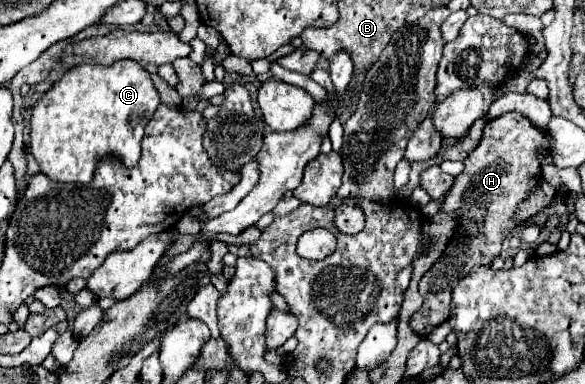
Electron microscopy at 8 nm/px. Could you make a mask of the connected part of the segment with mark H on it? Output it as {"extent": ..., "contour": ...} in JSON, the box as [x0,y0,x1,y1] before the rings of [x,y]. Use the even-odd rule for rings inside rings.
{"extent":[410,111,550,337],"contour":[[[516,111],[504,113],[484,125],[478,147],[464,159],[464,171],[456,177],[450,193],[444,197],[442,211],[450,213],[462,209],[464,215],[444,255],[420,281],[420,295],[424,297],[424,305],[410,319],[414,333],[428,337],[432,329],[444,323],[450,317],[450,297],[454,285],[458,285],[458,281],[466,277],[466,273],[472,273],[476,267],[490,267],[494,257],[500,255],[502,237],[514,229],[512,217],[518,203],[524,201],[540,181],[540,161],[536,151],[548,149],[548,145],[550,137],[534,129],[534,125]]]}

